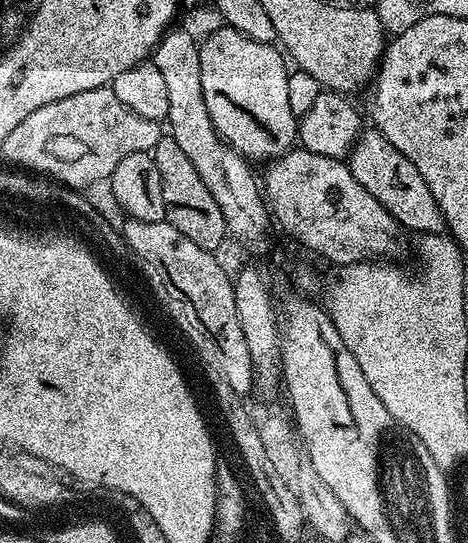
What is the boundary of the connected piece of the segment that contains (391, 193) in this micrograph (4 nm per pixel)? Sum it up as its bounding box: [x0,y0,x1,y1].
[347,131,446,234]

